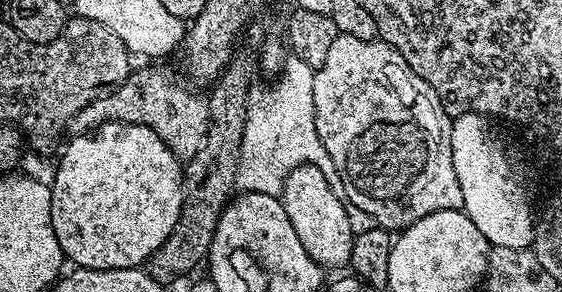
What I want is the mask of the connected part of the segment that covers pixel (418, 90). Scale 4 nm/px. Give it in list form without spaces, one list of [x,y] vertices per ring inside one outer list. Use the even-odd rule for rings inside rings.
[[[337,34],[326,61],[314,71],[314,121],[316,132],[338,169],[343,190],[352,191],[351,206],[387,229],[403,229],[422,217],[439,211],[458,211],[463,208],[462,185],[454,173],[452,156],[452,119],[434,89],[418,73],[406,65],[406,61],[389,43],[360,41]],[[384,123],[422,123],[426,133],[440,135],[416,135],[428,143],[428,151],[416,151],[416,169],[410,177],[402,175],[404,187],[396,187],[396,157],[406,159],[406,149],[394,147],[390,153],[378,153],[362,149],[356,159],[352,151],[358,141],[334,141],[342,137],[322,137],[322,131],[374,131]]]

